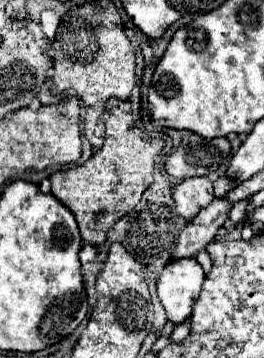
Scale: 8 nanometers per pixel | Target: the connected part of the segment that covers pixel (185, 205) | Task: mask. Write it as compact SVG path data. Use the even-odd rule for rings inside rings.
M194 177L194 179L182 181L174 189L172 197L176 203L178 215L190 221L200 213L200 209L204 209L208 203L214 201L214 187L208 177Z

